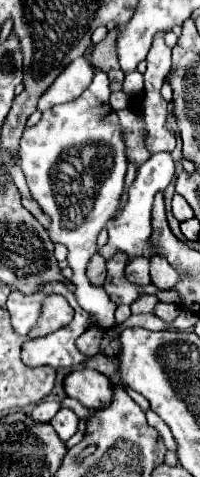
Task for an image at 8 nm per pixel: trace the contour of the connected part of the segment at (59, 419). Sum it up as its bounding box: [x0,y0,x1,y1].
[51,409,79,441]

